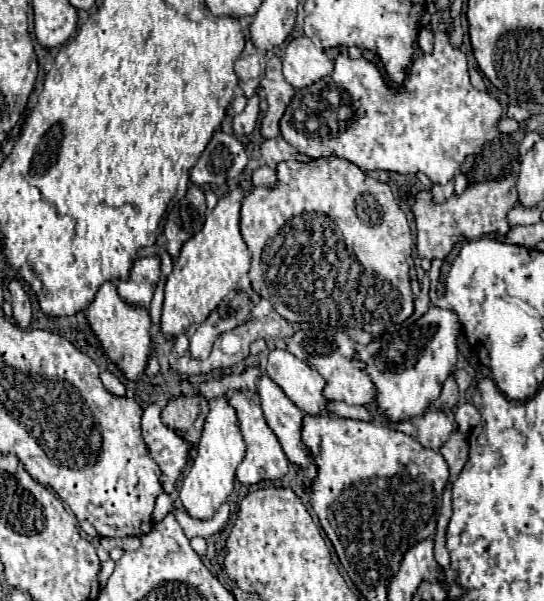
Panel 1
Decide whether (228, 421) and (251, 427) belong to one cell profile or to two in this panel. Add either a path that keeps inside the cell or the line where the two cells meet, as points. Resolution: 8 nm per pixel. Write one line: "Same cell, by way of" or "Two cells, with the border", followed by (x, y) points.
Two cells, with the border (228, 396), (230, 406), (236, 410), (238, 415), (240, 428), (246, 443), (246, 453), (236, 470), (235, 479)

